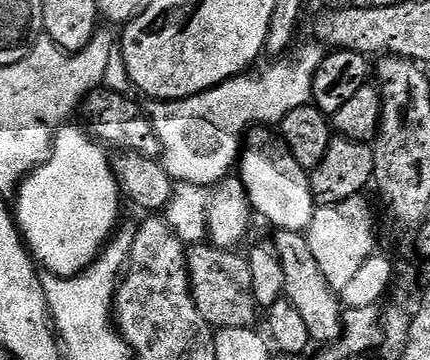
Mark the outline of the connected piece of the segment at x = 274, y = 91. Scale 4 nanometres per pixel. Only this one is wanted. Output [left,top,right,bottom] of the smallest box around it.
[142,45,324,187]

